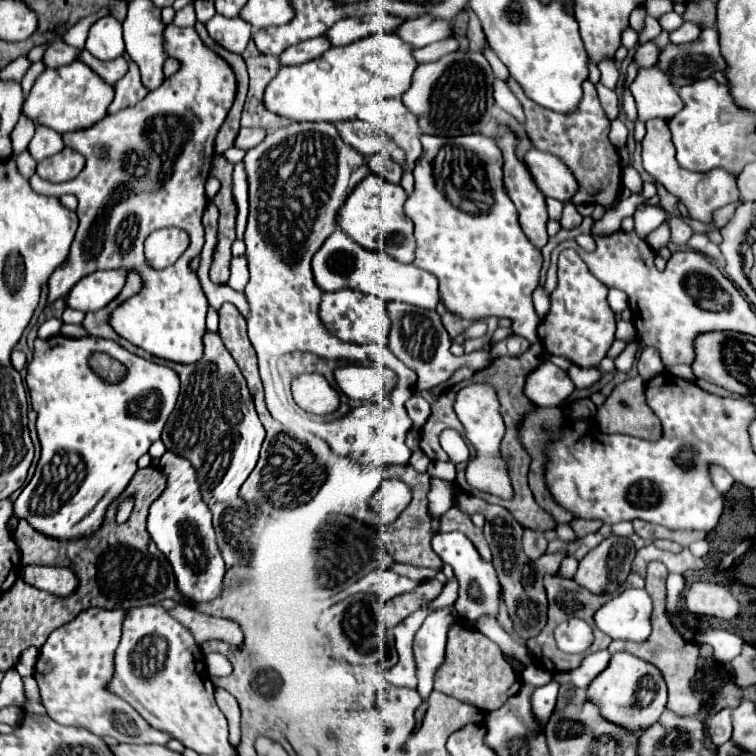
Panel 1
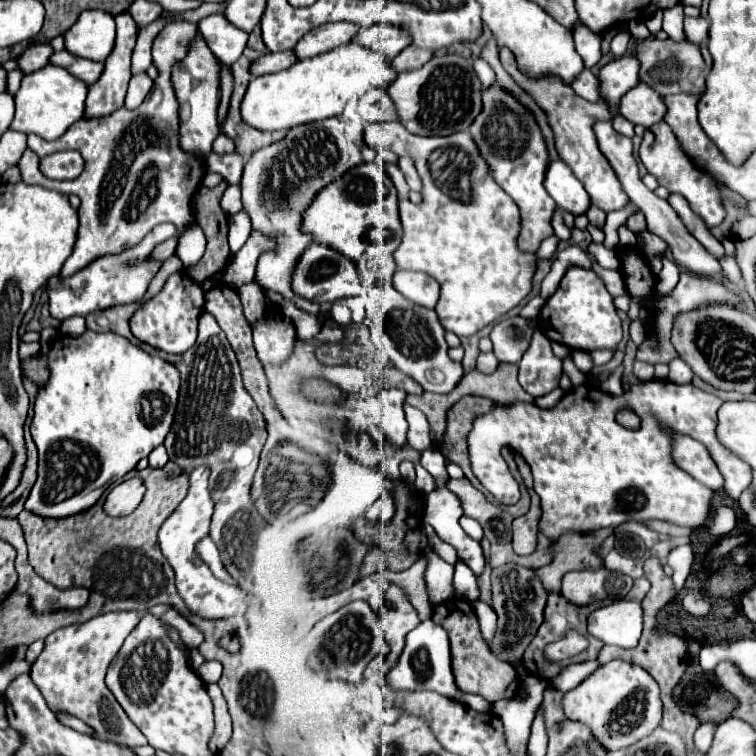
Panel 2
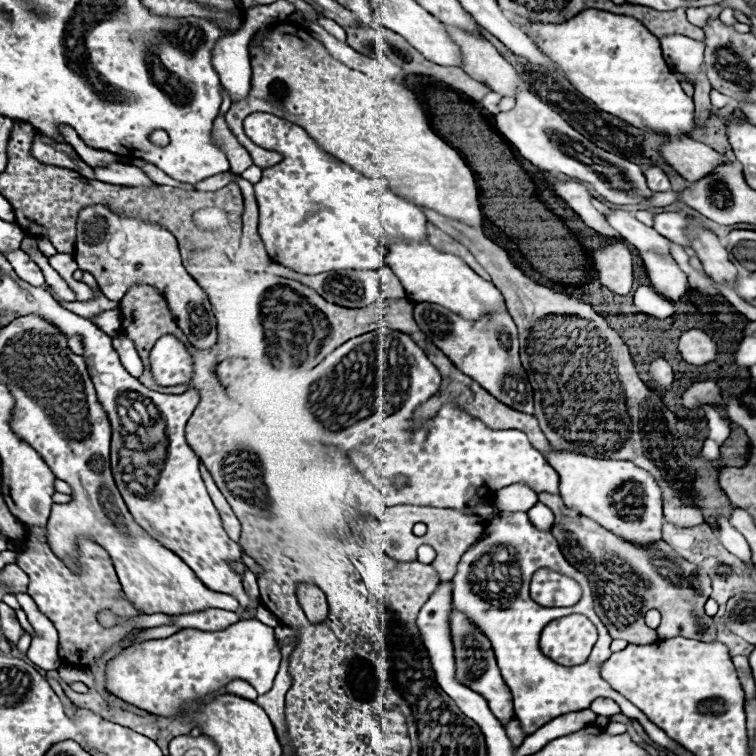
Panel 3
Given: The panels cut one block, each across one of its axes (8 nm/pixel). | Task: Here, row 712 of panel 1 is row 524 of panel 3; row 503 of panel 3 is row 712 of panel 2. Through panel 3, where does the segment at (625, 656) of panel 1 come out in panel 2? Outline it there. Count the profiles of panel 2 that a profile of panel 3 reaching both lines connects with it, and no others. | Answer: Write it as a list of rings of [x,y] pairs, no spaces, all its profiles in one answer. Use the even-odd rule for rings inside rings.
[[[612,660],[594,670],[584,682],[564,694],[562,706],[566,718],[588,726],[606,752],[636,744],[654,732],[662,720],[662,702],[656,680],[644,668],[624,660]]]

